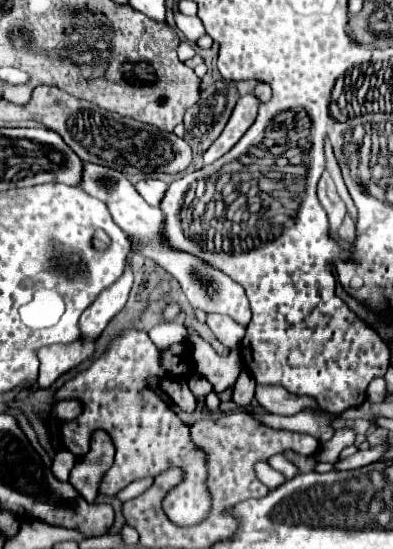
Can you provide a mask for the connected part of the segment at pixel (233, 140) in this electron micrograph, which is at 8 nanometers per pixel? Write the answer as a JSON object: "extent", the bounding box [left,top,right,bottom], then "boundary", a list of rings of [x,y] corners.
{"extent":[205,94,259,164],"boundary":[[[253,94],[241,96],[237,100],[237,106],[233,108],[233,114],[231,114],[223,134],[205,152],[205,164],[213,164],[215,160],[219,160],[223,154],[227,154],[241,140],[241,136],[255,122],[257,110],[259,110],[259,100]]]}

